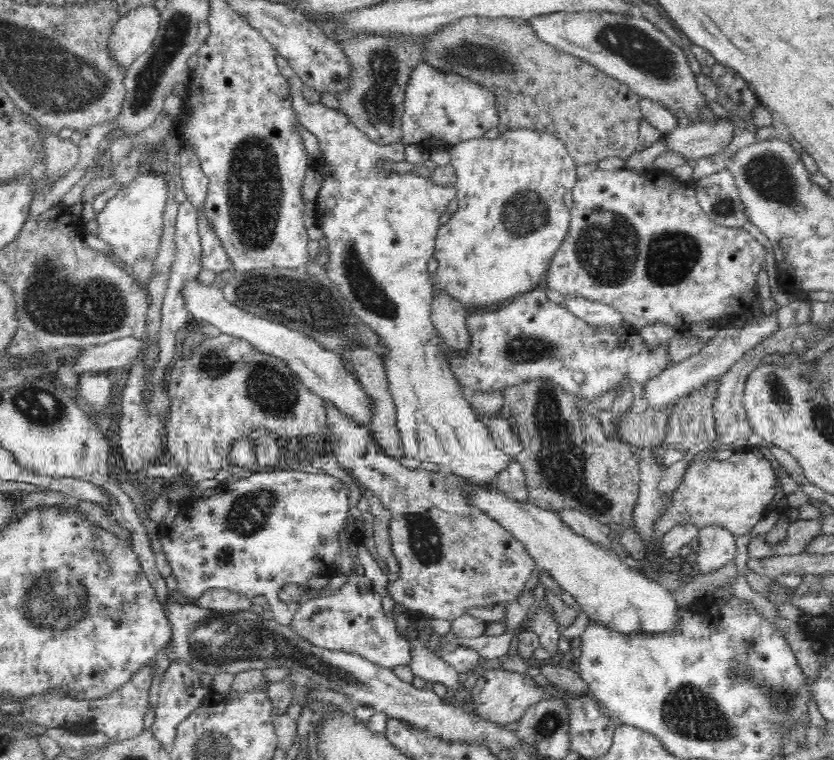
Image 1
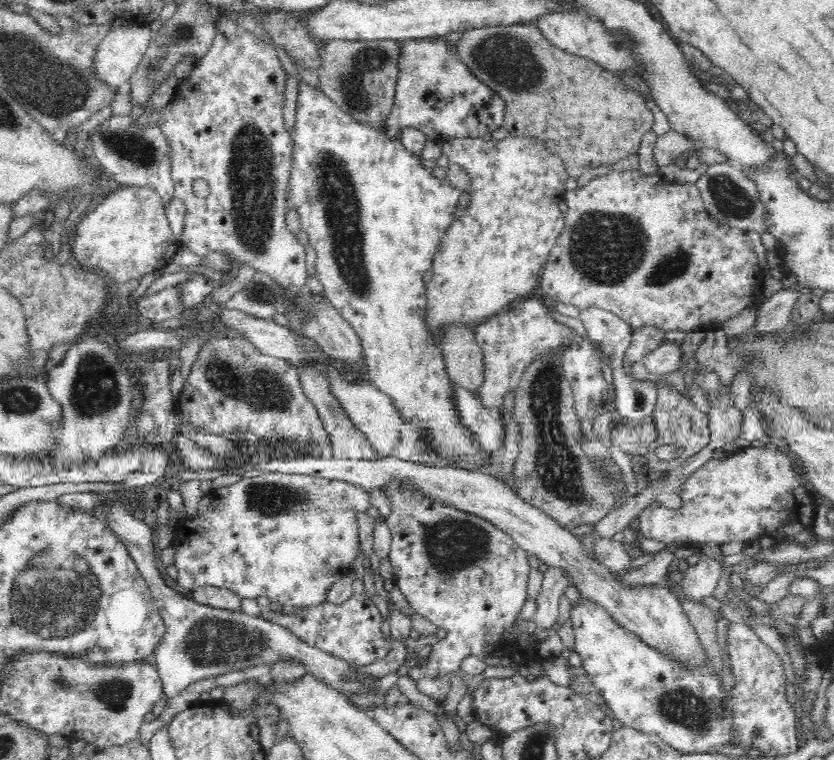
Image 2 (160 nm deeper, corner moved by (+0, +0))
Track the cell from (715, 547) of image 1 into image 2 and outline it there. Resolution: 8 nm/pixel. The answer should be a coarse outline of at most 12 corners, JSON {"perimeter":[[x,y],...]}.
{"perimeter":[[717,546],[686,568],[682,592],[692,604],[710,601],[723,571]]}

